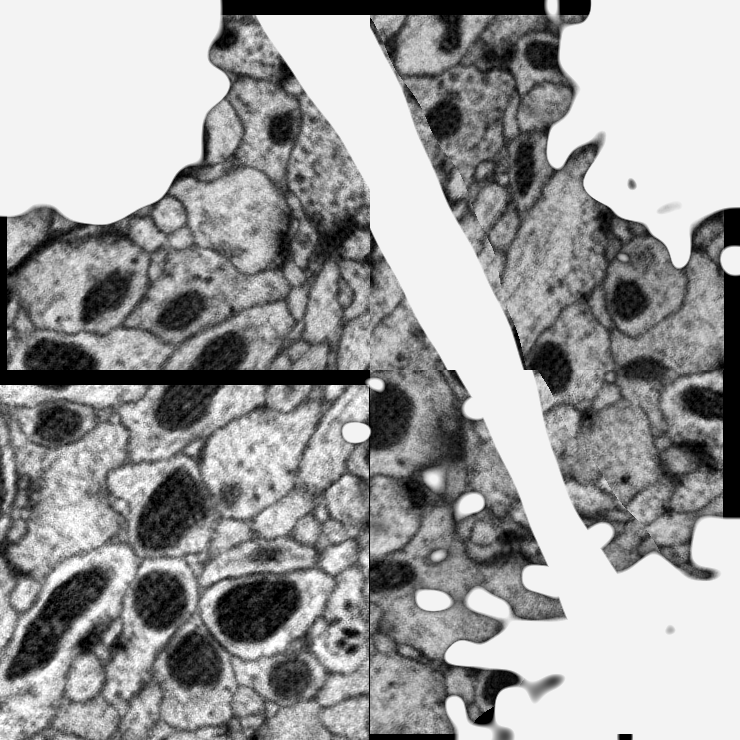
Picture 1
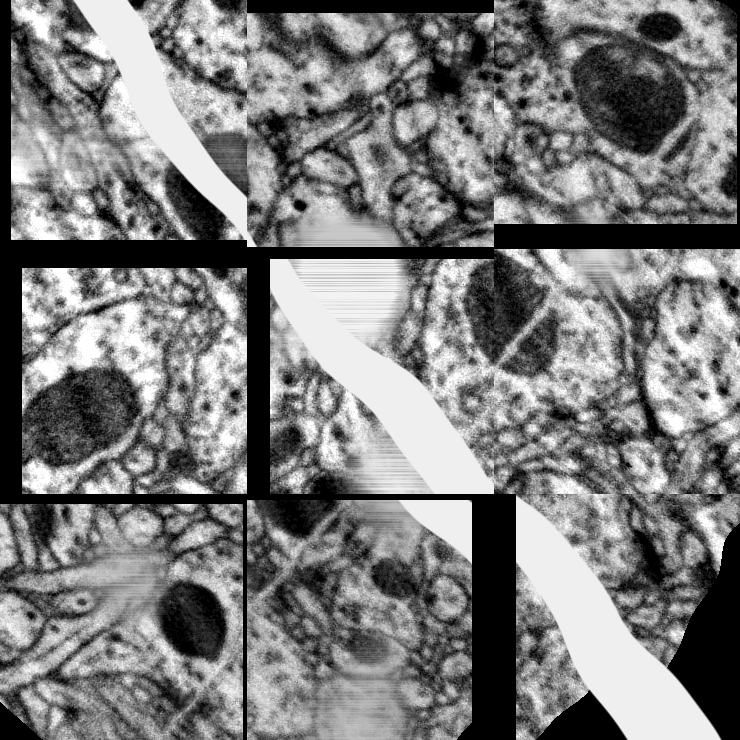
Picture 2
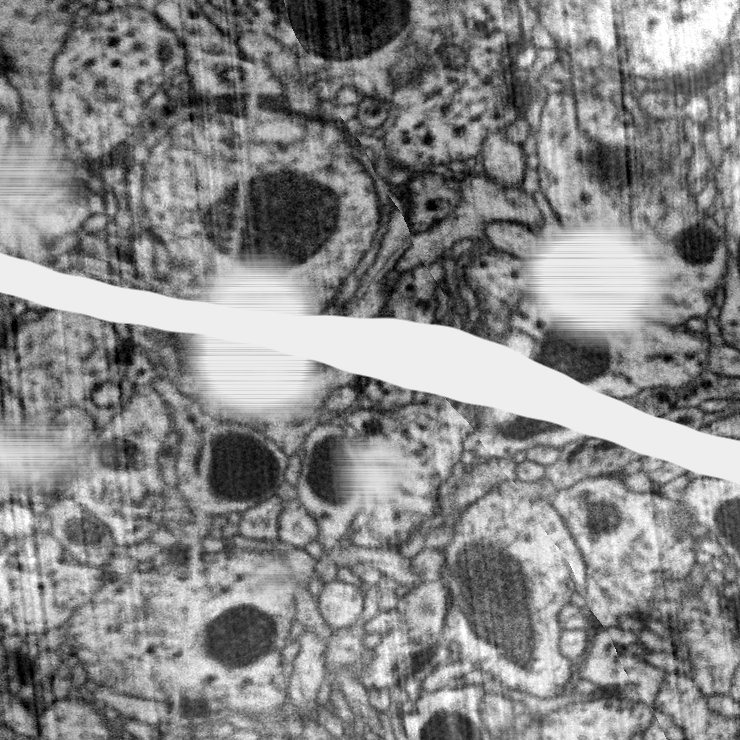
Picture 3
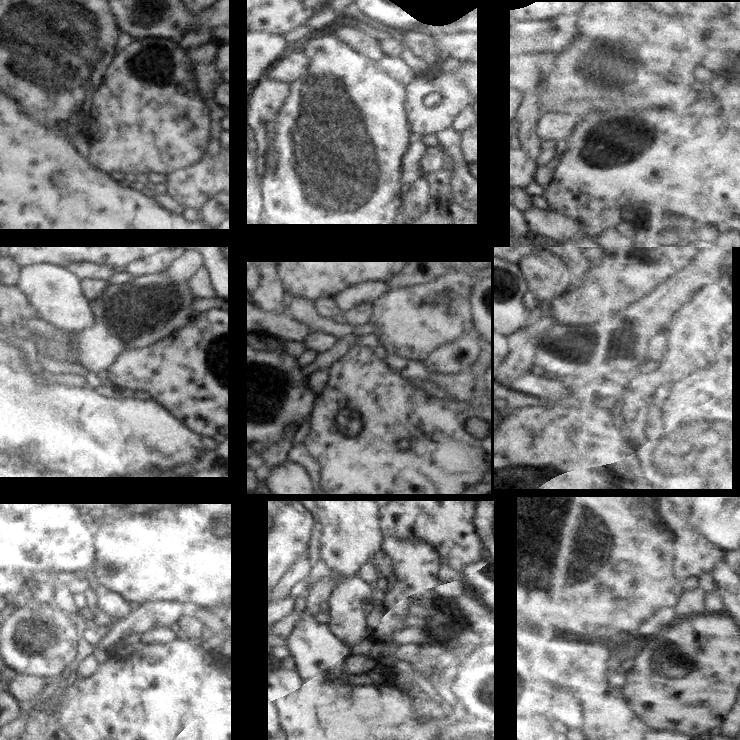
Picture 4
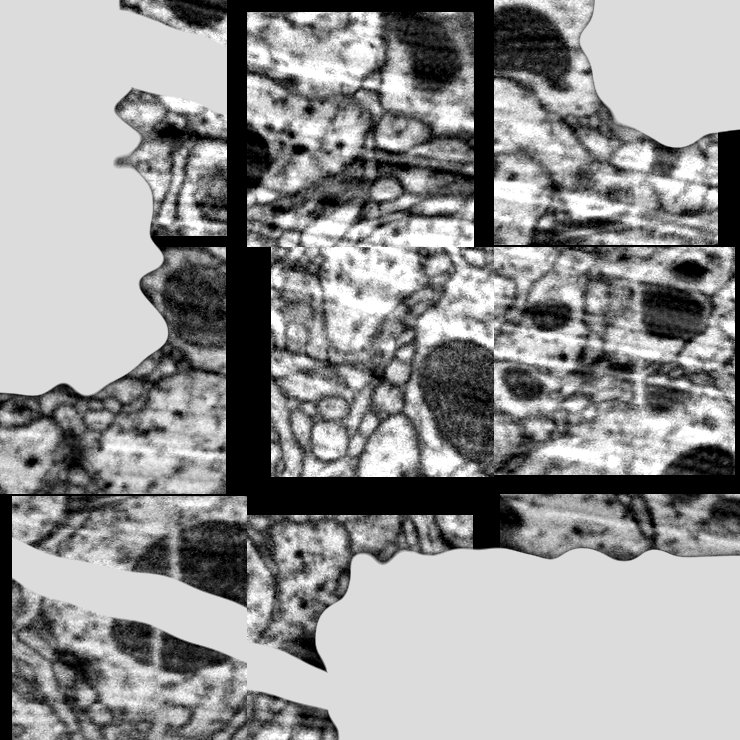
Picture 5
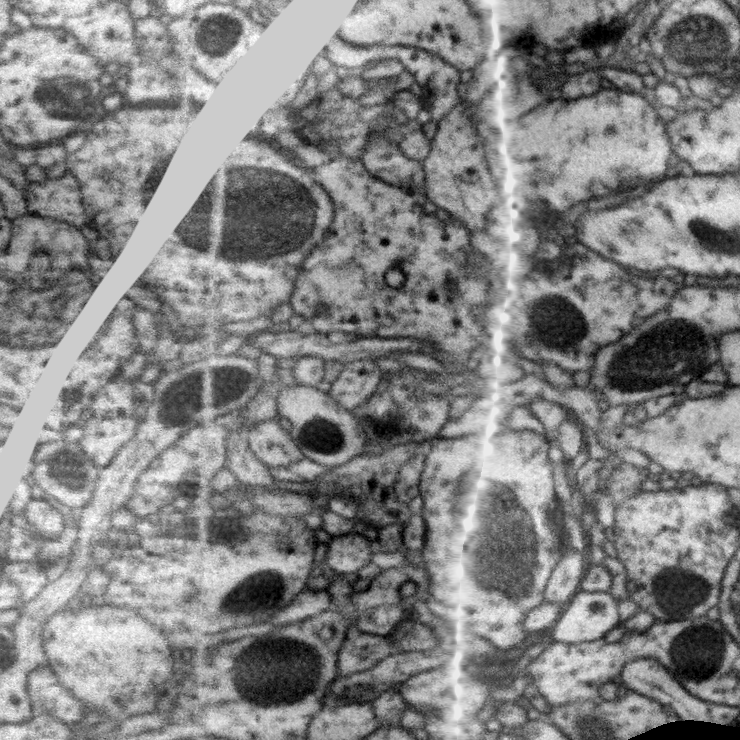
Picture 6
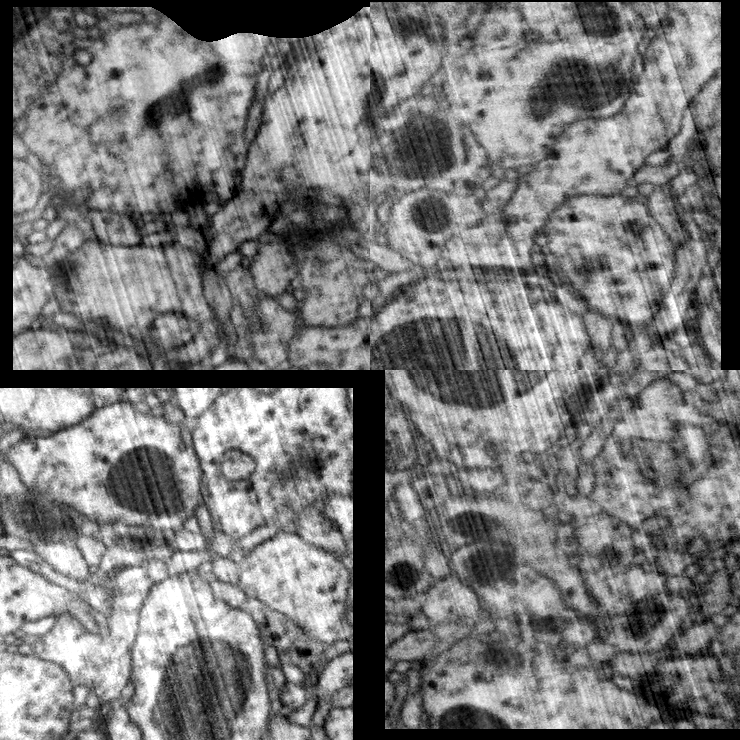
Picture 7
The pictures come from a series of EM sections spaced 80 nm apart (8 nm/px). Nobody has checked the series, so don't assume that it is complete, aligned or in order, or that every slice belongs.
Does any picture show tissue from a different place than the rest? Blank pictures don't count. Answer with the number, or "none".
1

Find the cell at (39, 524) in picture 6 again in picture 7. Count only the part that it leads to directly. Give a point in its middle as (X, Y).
(697, 639)

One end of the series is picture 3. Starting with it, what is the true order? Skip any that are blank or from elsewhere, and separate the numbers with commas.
3, 2, 5, 7, 4, 6

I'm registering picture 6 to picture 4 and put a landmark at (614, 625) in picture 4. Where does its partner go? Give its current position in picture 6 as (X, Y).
(124, 122)

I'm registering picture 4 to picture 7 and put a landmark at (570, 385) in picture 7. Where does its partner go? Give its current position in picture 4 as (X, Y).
(634, 521)

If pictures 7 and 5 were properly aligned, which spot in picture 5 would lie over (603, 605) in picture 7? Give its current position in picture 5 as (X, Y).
(559, 361)

